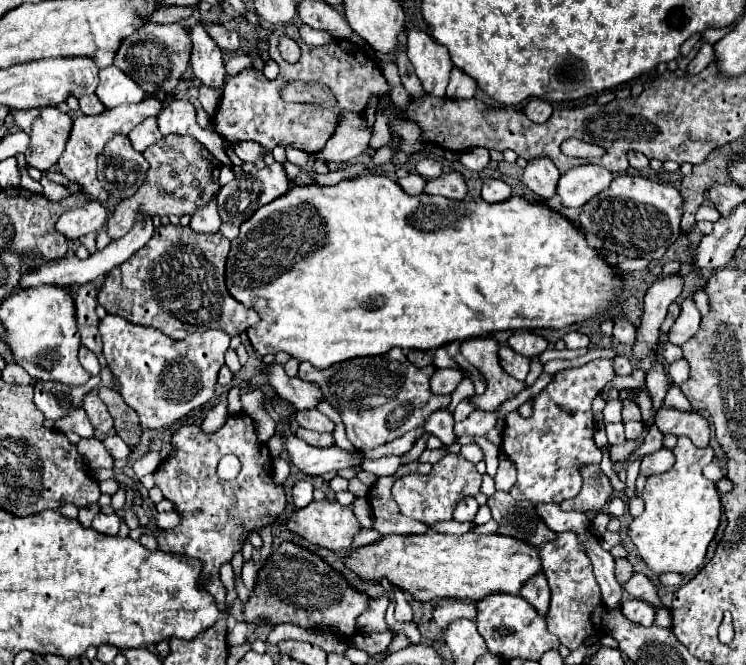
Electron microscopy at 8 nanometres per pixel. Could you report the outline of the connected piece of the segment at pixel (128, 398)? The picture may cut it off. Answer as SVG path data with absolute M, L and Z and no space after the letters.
M107 314L99 332L103 336L103 354L113 376L121 382L123 400L137 410L143 430L161 428L187 416L191 410L207 404L215 392L219 368L225 364L225 352L231 336L223 330L205 330L185 340L171 340L151 326L135 326L125 318Z

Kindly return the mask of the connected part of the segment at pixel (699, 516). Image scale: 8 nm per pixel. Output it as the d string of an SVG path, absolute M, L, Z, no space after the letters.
M681 436L673 448L673 454L677 462L669 472L647 478L643 490L645 512L629 526L631 542L637 546L639 554L655 574L687 574L699 568L705 560L707 546L715 538L723 514L721 494L715 482L703 476L703 468L713 462L715 450L711 446L697 448L689 438Z

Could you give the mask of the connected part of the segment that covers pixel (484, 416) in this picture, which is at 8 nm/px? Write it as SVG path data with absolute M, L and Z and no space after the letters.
M473 410L463 422L455 424L455 436L461 436L461 434L469 434L469 436L485 434L499 446L501 444L501 434L495 430L497 416L499 416L499 410L491 410L491 412Z

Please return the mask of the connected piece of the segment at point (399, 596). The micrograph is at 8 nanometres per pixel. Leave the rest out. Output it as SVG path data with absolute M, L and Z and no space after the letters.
M393 586L393 594L395 594L395 604L397 604L397 606L395 606L395 620L399 620L399 622L409 622L409 620L413 618L413 612L411 612L411 606L409 606L409 602L407 602L405 592Z

